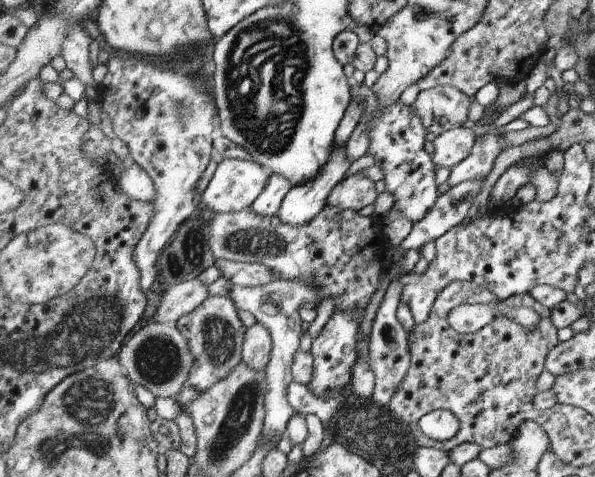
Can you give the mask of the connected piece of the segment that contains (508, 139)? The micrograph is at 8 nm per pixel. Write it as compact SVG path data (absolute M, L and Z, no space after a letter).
M530 125L526 130L507 131L507 133L501 133L500 129L501 126L497 126L477 136L472 153L451 168L451 173L446 180L449 185L456 186L464 181L483 183L493 169L495 158L506 147L521 145L541 136L547 137L557 127Z

